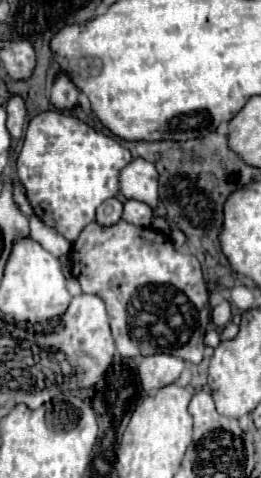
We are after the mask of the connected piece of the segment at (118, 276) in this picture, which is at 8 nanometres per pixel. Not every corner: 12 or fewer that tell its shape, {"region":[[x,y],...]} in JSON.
{"region":[[94,220],[68,258],[124,358],[202,362],[200,262]]}

